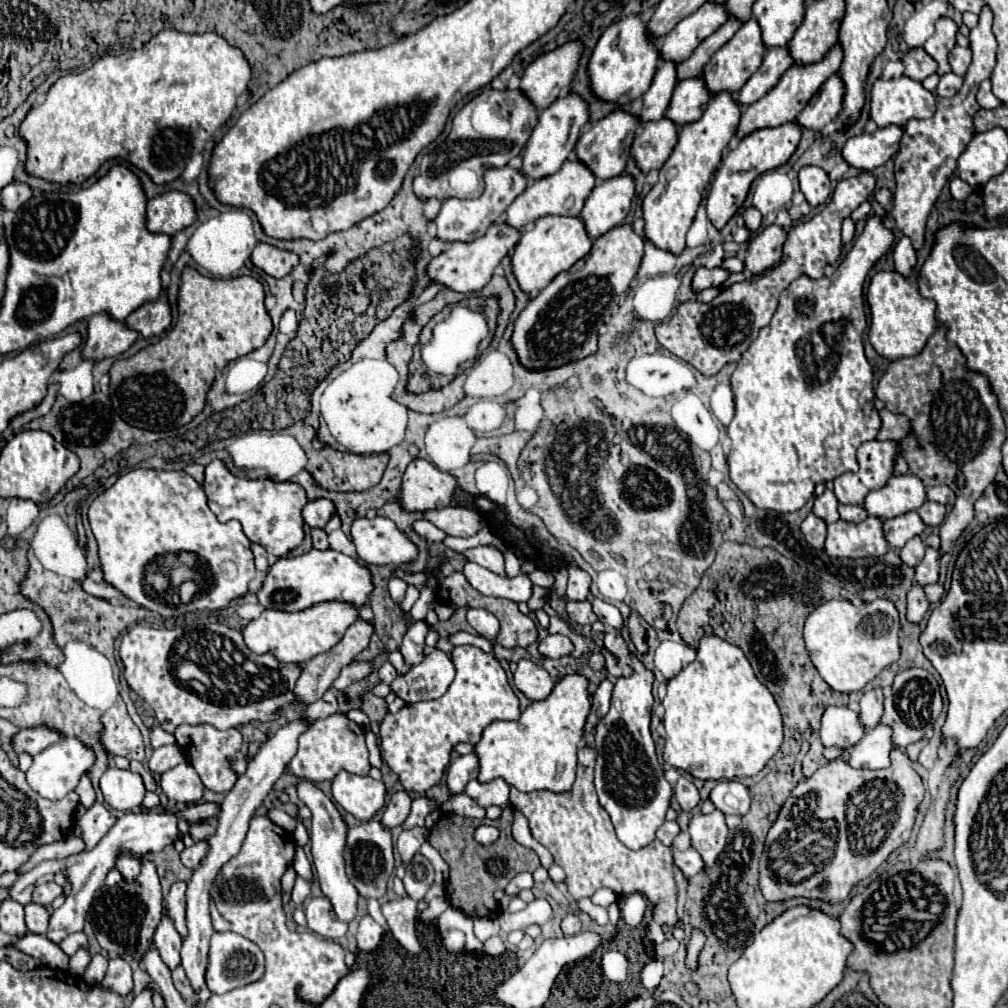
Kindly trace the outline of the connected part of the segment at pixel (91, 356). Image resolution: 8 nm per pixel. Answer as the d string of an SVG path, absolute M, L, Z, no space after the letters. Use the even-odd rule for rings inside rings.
M104 313L88 319L88 337L82 343L82 359L102 361L106 357L118 357L138 339L138 333L128 329L124 323L110 319Z

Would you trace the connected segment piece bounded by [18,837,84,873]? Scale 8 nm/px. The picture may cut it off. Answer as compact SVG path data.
M68 837L68 839L62 839L62 841L52 843L52 845L42 845L42 847L36 849L36 853L30 857L30 861L24 863L18 871L26 873L26 871L34 869L38 863L42 863L46 859L64 859L64 857L76 855L82 849L84 849L84 841L76 839L76 837Z

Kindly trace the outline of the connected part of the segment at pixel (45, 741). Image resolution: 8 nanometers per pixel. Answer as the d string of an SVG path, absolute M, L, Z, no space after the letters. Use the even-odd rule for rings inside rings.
M34 727L34 729L22 729L12 737L12 747L14 751L20 753L30 753L32 757L50 747L54 741L58 741L60 735L52 733L50 729L44 727Z

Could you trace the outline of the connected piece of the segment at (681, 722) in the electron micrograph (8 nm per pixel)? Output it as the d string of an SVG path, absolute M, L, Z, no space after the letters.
M716 635L700 639L696 661L668 681L668 693L662 705L666 709L662 719L666 729L664 761L676 769L684 769L696 779L722 781L754 777L780 751L780 745L784 741L782 715L768 687L756 679L742 649Z

